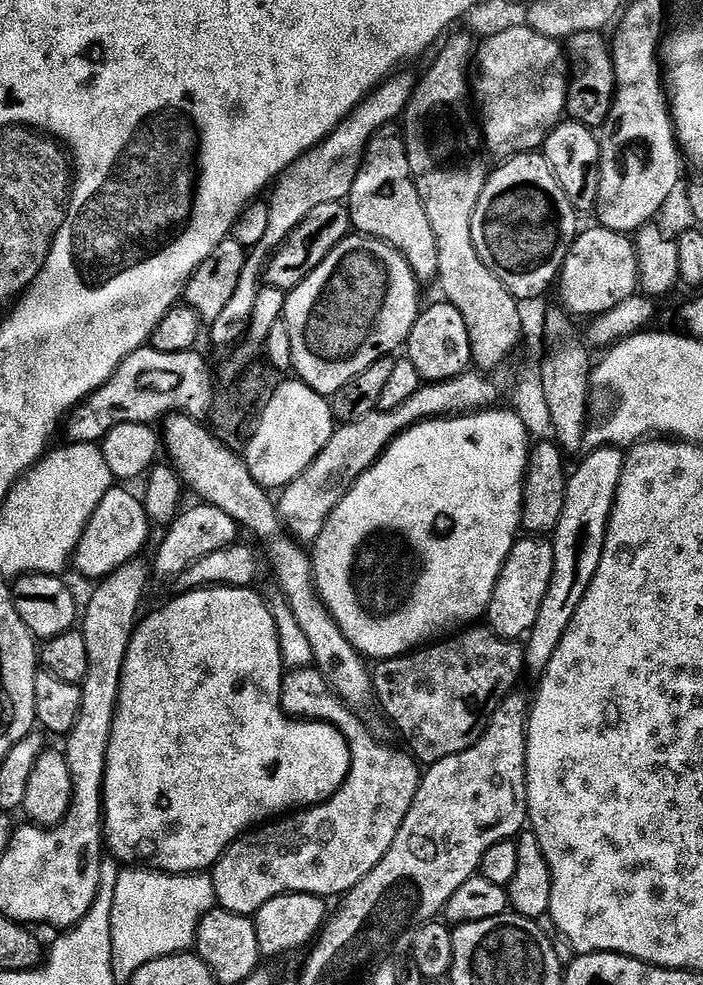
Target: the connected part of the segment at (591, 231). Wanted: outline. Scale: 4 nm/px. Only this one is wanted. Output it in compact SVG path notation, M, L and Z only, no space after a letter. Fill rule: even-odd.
M595 226L579 233L572 241L568 257L560 269L560 300L573 317L595 318L609 312L618 302L630 298L640 282L640 267L636 261L635 243L627 235Z

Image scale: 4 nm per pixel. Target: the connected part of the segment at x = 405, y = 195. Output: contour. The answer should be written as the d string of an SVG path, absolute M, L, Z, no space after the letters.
M396 126L380 128L373 134L358 174L354 178L352 193L346 201L350 224L361 237L373 236L384 246L398 250L412 267L417 281L435 281L438 270L438 242L434 242L434 230L430 230L430 218L422 206L422 198L412 181L410 162L406 154L404 137Z

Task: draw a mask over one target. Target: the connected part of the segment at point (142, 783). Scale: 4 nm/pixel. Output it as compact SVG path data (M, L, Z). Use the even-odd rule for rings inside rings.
M209 586L193 588L190 592L180 592L180 604L175 604L169 599L165 603L165 608L158 609L153 616L148 616L145 620L143 617L137 623L136 631L132 633L132 640L128 644L128 653L124 659L124 668L120 672L120 690L116 698L112 733L106 754L102 833L107 851L109 848L113 852L109 853L125 865L147 866L165 874L203 873L211 869L225 850L253 826L271 821L289 810L329 800L345 787L349 779L352 771L352 755L346 737L333 724L324 722L319 727L309 727L303 720L293 720L286 715L280 698L280 683L284 680L286 665L280 654L276 623L272 617L271 607L266 600L264 604L263 598L254 589L252 586L246 588Z

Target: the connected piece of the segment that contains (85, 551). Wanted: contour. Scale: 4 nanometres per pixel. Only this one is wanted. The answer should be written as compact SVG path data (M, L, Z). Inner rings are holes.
M113 486L104 495L102 502L88 519L84 533L76 546L74 553L74 568L84 576L89 576L92 582L107 578L117 572L124 564L137 559L140 550L148 540L148 524L150 518L144 511L144 505L139 495L131 496L127 487Z

